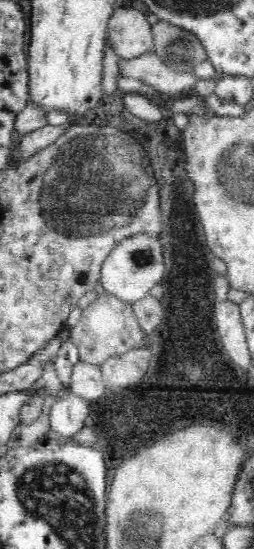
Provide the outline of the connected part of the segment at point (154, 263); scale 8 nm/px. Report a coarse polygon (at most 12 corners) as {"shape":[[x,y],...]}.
{"shape":[[160,239],[120,240],[98,290],[126,304],[162,279]]}

